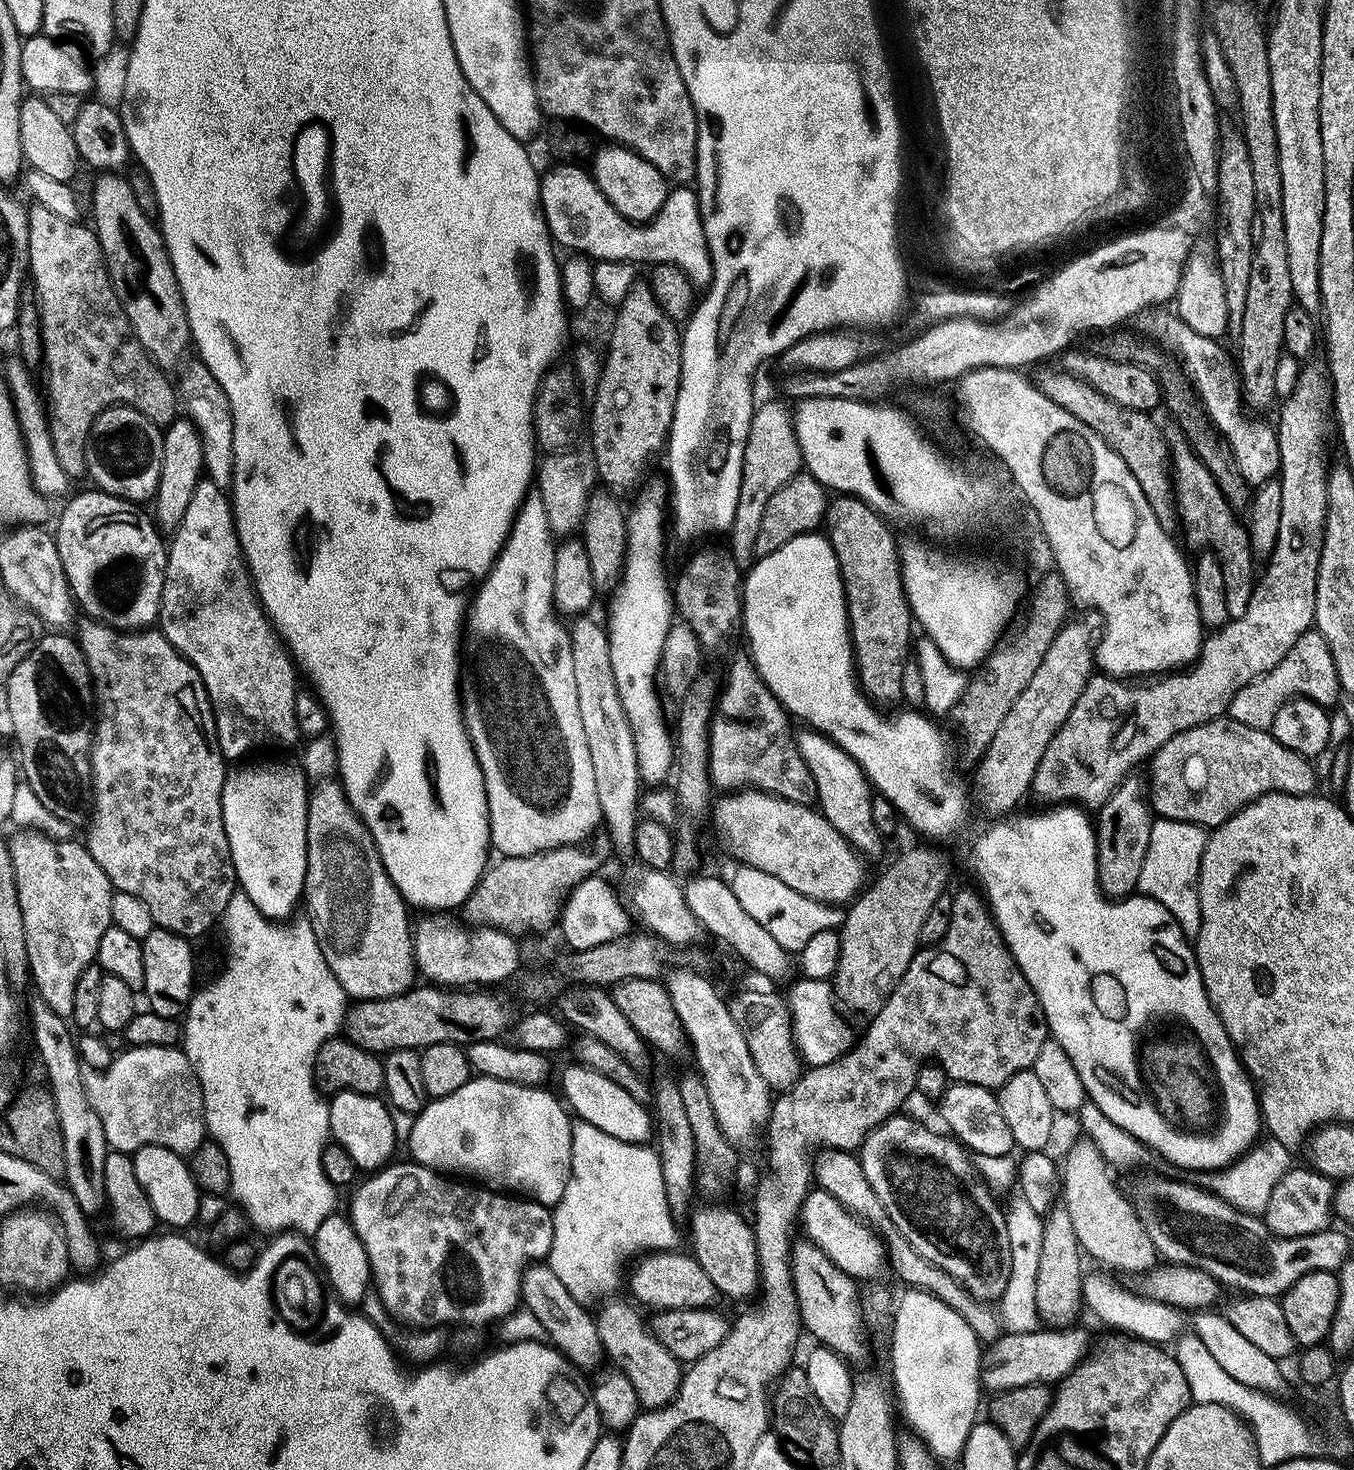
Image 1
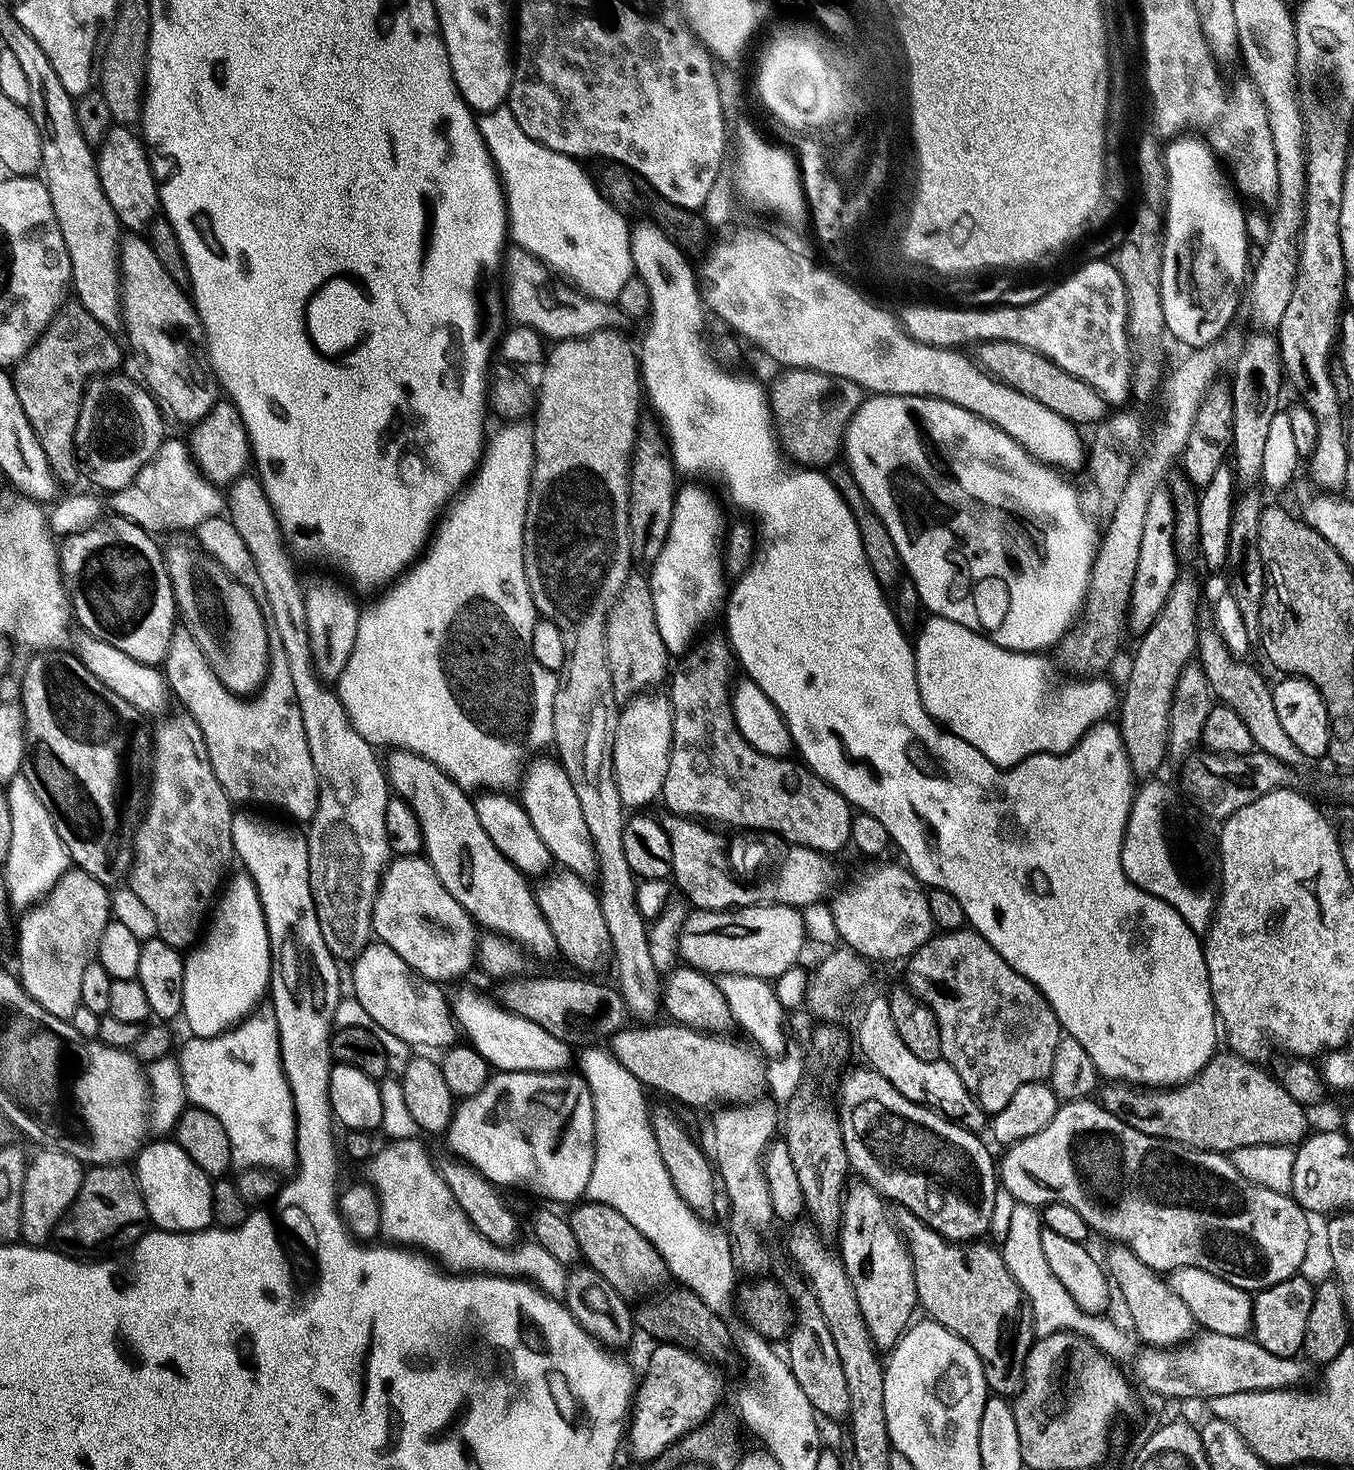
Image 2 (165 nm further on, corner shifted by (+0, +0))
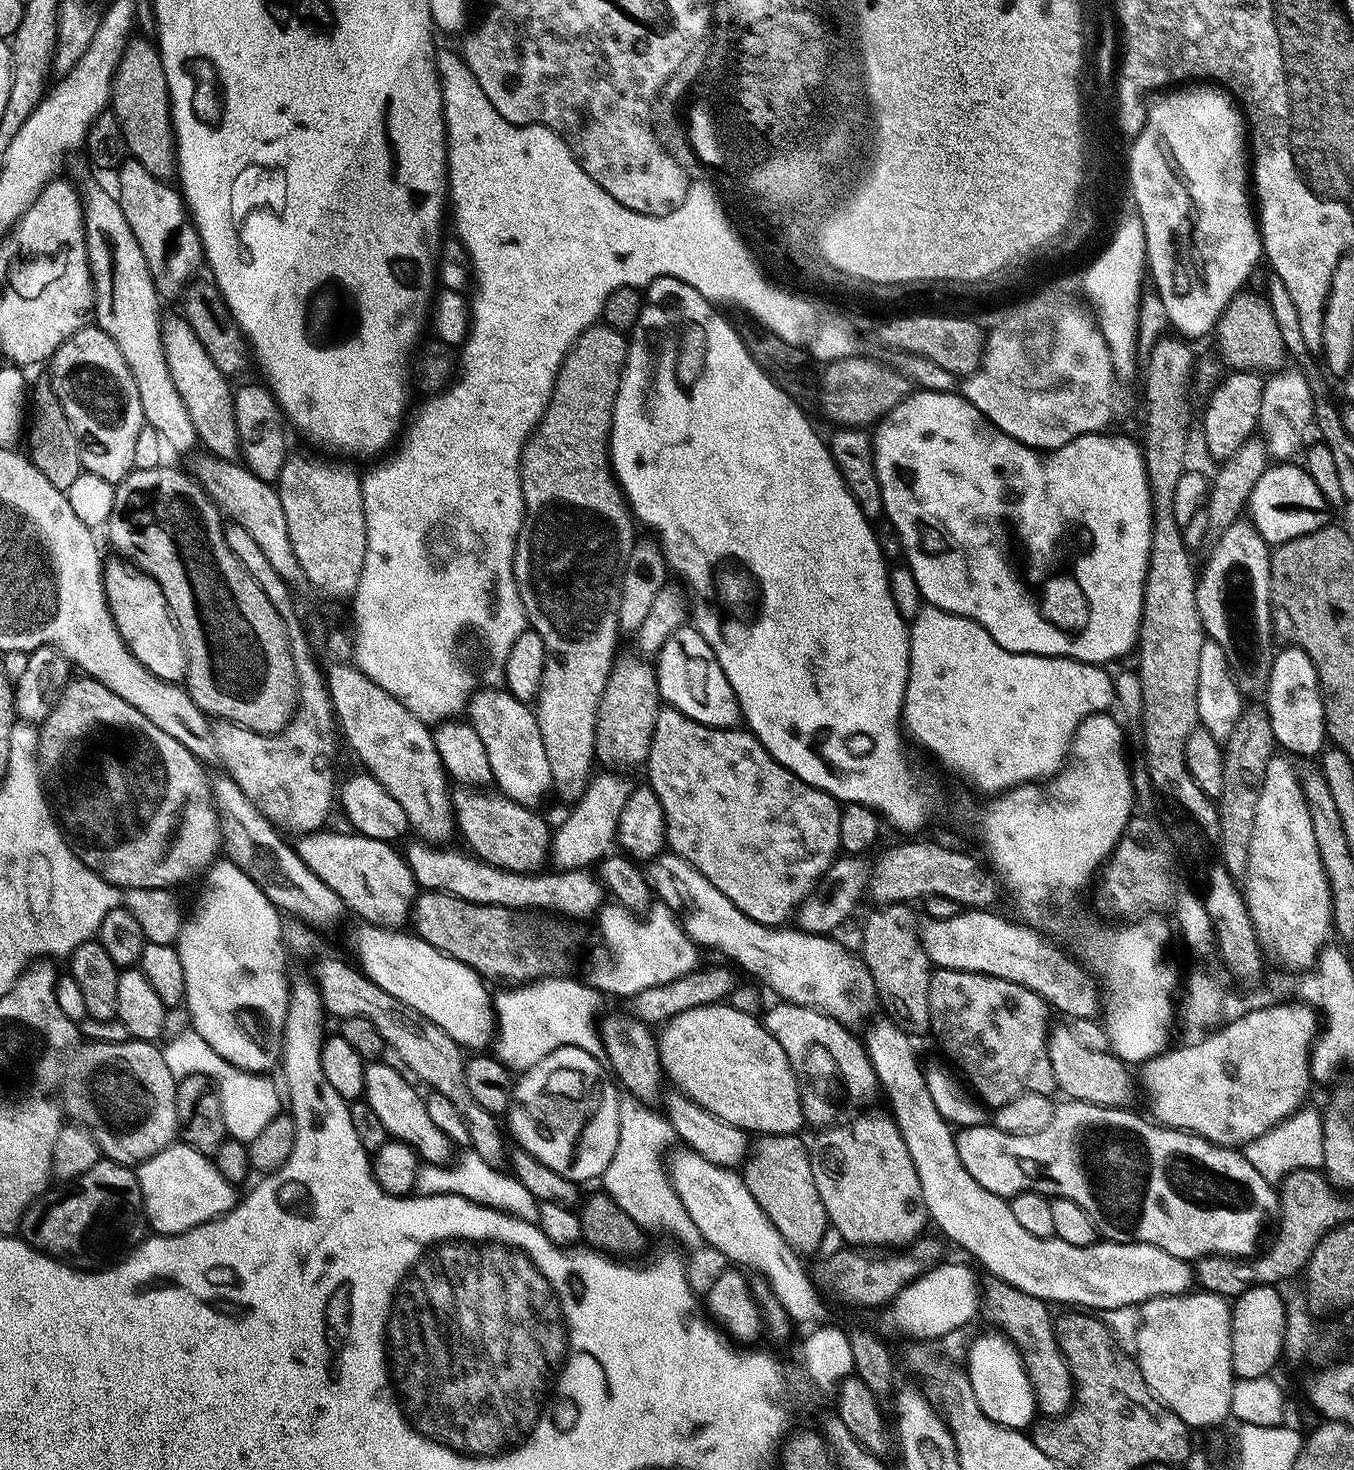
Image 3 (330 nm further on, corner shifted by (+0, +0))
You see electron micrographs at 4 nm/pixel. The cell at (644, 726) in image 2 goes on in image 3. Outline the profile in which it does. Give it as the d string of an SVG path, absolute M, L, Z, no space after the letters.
M604 774L608 776L593 775L588 781L588 787L584 789L583 796L575 801L572 813L560 824L560 829L555 829L550 849L550 860L557 869L563 871L574 871L576 869L587 869L603 860L613 851L616 844L616 827L618 818L622 814L622 806L626 806L626 798L630 791L630 784L623 780L620 774Z

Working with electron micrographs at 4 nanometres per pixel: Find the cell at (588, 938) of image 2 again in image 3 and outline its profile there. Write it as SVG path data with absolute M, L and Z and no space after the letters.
M460 786L452 792L458 836L469 844L471 855L507 871L535 873L550 856L553 833L536 808L527 808L496 790Z

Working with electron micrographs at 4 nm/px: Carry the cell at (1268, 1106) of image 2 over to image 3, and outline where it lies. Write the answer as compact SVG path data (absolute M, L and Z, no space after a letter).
M1053 1027L1048 1033L1048 1057L1050 1066L1054 1066L1054 1078L1056 1079L1057 1089L1069 1100L1078 1102L1090 1102L1103 1108L1123 1108L1131 1105L1132 1084L1134 1088L1134 1078L1128 1074L1129 1065L1125 1061L1109 1054L1107 1051L1095 1052L1088 1044L1080 1044L1080 1040L1068 1028Z

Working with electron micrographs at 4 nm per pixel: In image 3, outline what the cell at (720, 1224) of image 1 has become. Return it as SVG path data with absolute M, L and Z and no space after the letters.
M612 1012L604 1021L603 1019L599 1021L599 1036L608 1055L606 1064L611 1075L618 1081L619 1087L627 1095L652 1106L655 1105L655 1100L659 1101L662 1096L662 1091L660 1092L662 1069L658 1040L649 1025L641 1022L637 1016L624 1012Z

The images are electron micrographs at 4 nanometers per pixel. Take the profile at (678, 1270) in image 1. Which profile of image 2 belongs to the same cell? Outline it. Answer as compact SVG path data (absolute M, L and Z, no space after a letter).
M597 1200L580 1202L573 1208L576 1209L569 1211L567 1217L570 1230L574 1230L574 1238L578 1238L583 1263L606 1278L626 1300L668 1278L666 1264L656 1247L618 1210L600 1204Z

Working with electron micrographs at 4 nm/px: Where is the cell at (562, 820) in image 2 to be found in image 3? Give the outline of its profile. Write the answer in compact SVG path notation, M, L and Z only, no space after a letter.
M488 688L485 692L477 691L469 700L466 716L478 738L482 738L482 746L486 746L486 758L490 758L495 787L527 808L540 806L544 795L548 791L551 793L554 785L550 758L546 756L546 746L542 742L535 711L507 690L495 692Z

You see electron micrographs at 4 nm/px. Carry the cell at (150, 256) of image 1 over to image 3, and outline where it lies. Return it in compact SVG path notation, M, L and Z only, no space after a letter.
M183 318L165 319L160 325L162 346L166 354L166 366L170 366L170 378L174 378L174 390L178 390L178 398L182 398L182 406L186 406L186 414L190 414L190 422L194 422L197 441L205 444L207 451L218 460L241 459L240 439L236 426L236 397L229 377L214 364L210 355L203 349Z

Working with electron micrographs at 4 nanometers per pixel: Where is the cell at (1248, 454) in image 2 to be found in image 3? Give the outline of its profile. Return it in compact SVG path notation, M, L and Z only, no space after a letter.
M1246 518L1235 520L1226 530L1215 539L1215 546L1204 566L1199 571L1196 588L1212 588L1212 584L1216 584L1216 588L1229 590L1230 582L1228 576L1236 568L1244 568L1248 574L1250 582L1250 602L1252 604L1252 616L1256 626L1256 636L1258 644L1256 646L1256 654L1262 658L1269 657L1274 650L1272 648L1272 640L1274 641L1274 633L1272 630L1272 591L1270 590L1270 562L1272 561L1271 547L1261 538L1252 522Z

